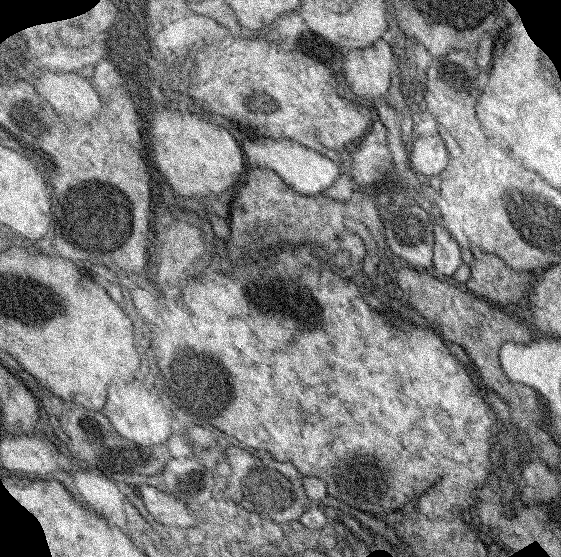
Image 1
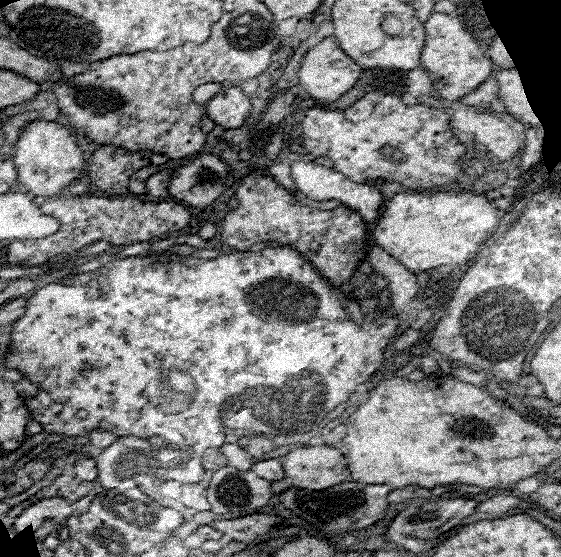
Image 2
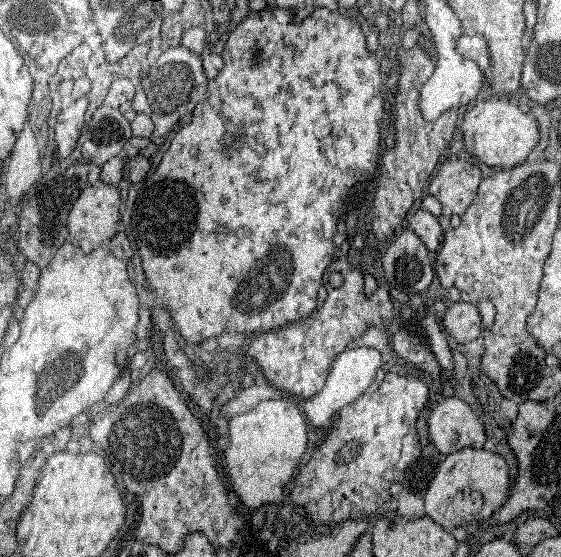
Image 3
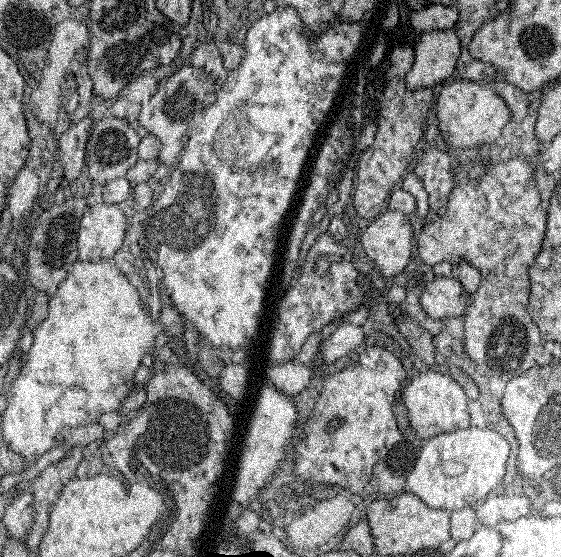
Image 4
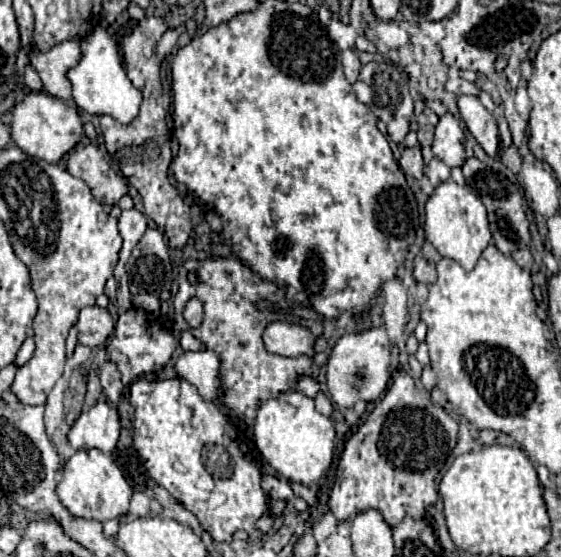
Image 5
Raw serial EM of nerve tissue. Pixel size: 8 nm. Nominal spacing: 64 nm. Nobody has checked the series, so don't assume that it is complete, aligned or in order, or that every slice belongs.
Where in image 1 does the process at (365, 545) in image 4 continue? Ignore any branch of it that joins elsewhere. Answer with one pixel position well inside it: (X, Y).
(219, 9)

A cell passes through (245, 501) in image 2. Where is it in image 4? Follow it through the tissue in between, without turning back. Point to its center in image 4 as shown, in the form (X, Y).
(112, 149)

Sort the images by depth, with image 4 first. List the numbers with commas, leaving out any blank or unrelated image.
4, 2, 3, 1, 5

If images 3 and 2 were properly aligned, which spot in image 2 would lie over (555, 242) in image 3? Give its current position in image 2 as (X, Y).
(118, 55)

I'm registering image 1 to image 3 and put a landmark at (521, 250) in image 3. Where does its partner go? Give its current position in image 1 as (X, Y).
(515, 189)

